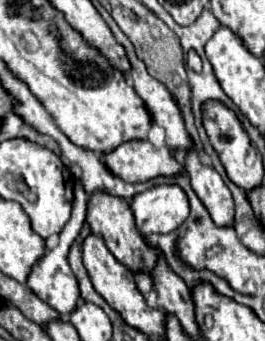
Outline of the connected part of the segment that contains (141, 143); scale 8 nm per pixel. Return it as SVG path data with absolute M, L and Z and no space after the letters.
M131 140L131 142L125 142L115 152L101 156L101 160L105 162L105 166L115 176L123 178L129 184L133 184L133 182L147 182L147 180L157 178L157 176L171 178L171 176L175 176L175 172L183 172L183 164L175 160L175 156L171 154L171 150L167 146L157 148L151 142L147 142L147 140Z

